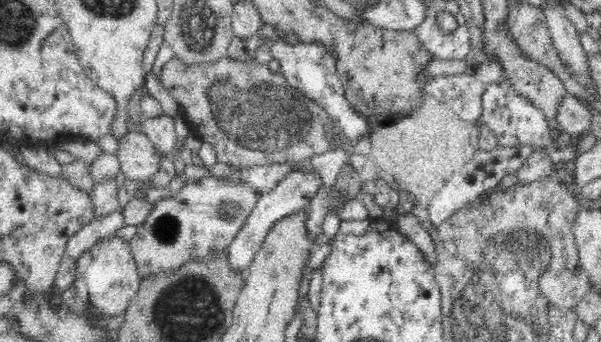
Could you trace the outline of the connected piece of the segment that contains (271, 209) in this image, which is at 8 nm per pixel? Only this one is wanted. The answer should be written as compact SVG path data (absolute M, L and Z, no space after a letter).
M291 170L273 189L259 195L255 208L250 212L244 225L240 228L240 232L227 248L227 261L229 261L231 269L247 272L256 251L261 248L267 234L275 226L275 222L283 220L285 216L291 216L291 214L297 214L297 212L309 208L311 198L317 194L317 190L322 185L321 177L317 171Z

